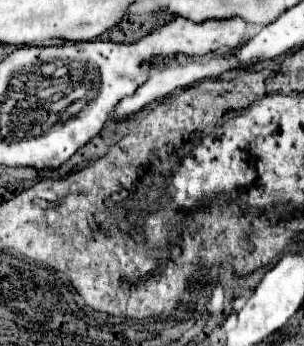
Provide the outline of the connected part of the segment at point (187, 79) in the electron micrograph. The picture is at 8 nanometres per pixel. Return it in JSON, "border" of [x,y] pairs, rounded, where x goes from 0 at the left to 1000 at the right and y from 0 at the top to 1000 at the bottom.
{"border":[[[707,159],[707,165],[681,171],[681,176],[648,176],[648,182],[615,182],[615,188],[595,188],[595,194],[549,194],[549,199],[510,205],[510,211],[490,217],[490,228],[484,228],[464,251],[451,251],[451,263],[444,263],[438,275],[398,286],[398,292],[372,309],[372,321],[359,327],[359,344],[352,344],[352,367],[391,355],[391,350],[411,344],[411,338],[431,338],[431,332],[444,332],[444,327],[457,327],[457,315],[484,309],[484,303],[503,298],[510,286],[530,286],[530,280],[543,280],[543,275],[563,275],[563,269],[589,263],[589,257],[609,257],[609,251],[622,251],[622,246],[641,246],[641,240],[655,240],[655,234],[674,228],[674,223],[714,223],[714,217],[753,205],[753,199],[780,199],[780,194],[786,194],[786,182],[780,182],[773,171]]]}

